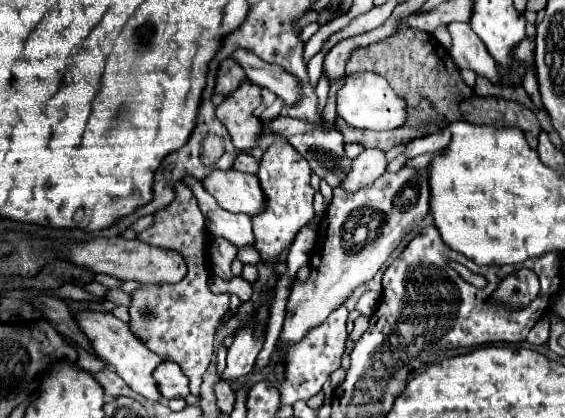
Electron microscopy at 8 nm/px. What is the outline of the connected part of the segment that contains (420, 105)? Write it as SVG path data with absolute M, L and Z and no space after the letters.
M400 29L394 35L390 35L384 41L366 45L366 47L358 47L348 63L346 63L346 71L376 71L382 77L386 77L386 81L390 83L390 87L402 97L408 99L406 101L406 121L402 127L390 129L390 131L354 131L350 125L346 125L340 117L336 119L336 129L344 135L344 143L356 141L358 145L366 147L378 147L380 151L388 151L390 147L396 145L404 145L410 139L416 137L424 137L430 133L438 133L444 127L448 127L452 121L460 121L462 117L470 123L476 125L496 125L496 127L518 127L526 139L528 145L532 149L538 147L538 135L540 135L540 123L534 115L532 109L528 109L526 105L512 101L512 99L504 99L504 97L478 97L474 93L474 89L470 89L462 77L460 77L460 69L456 67L456 63L452 63L450 53L440 47L438 39L434 39L434 35L426 35L424 39L424 31L416 31L416 29Z

